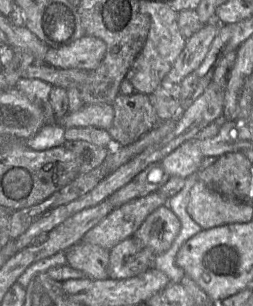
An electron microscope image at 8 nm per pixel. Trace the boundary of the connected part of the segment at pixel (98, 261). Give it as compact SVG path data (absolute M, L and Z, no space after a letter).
M84 242L73 244L64 251L68 265L82 271L86 277L108 279L109 251L98 245Z

